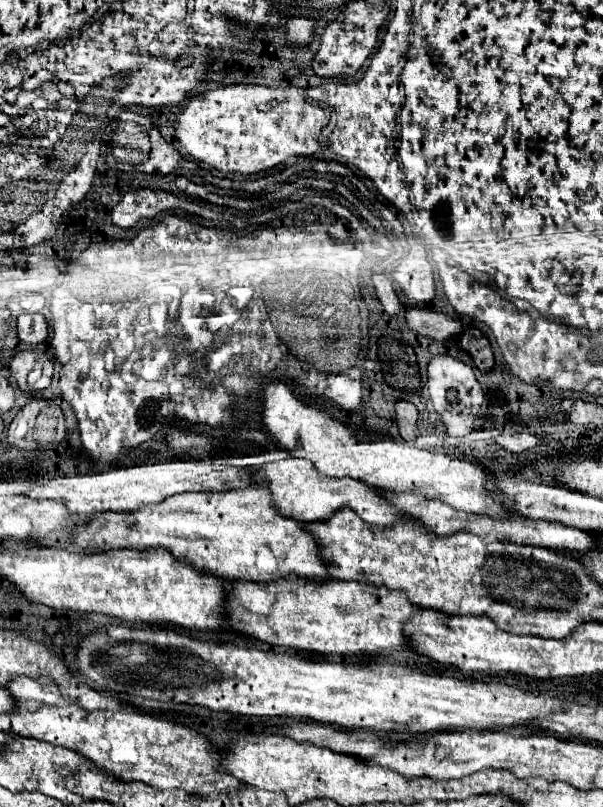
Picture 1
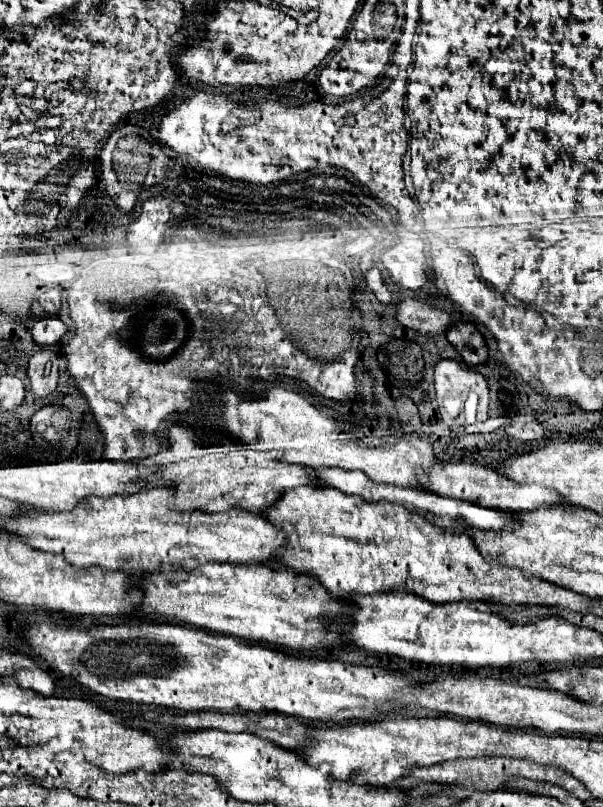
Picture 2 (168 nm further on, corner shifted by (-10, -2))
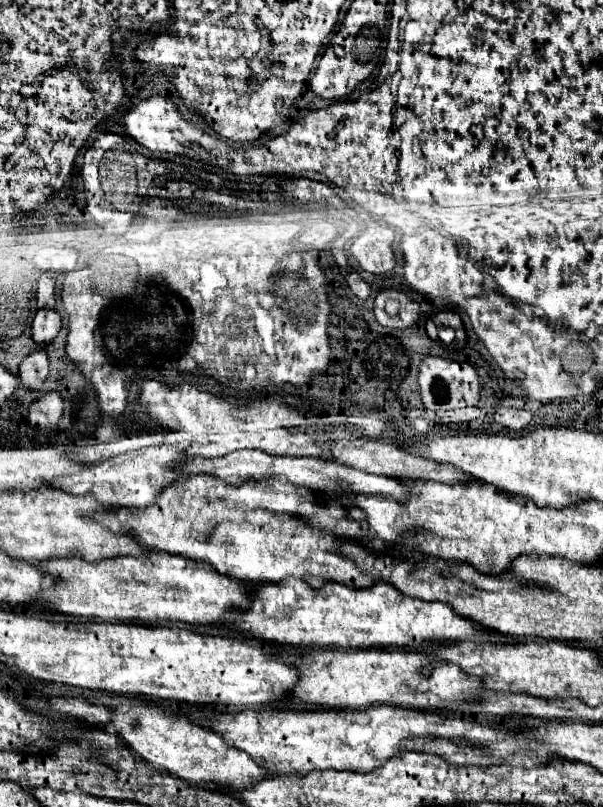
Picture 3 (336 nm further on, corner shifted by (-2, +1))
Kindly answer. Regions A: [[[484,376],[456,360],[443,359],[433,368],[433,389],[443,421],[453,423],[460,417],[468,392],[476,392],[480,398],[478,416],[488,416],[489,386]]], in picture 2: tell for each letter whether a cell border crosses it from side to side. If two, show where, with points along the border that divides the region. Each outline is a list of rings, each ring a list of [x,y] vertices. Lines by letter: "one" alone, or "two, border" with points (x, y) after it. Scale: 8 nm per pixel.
A: one

